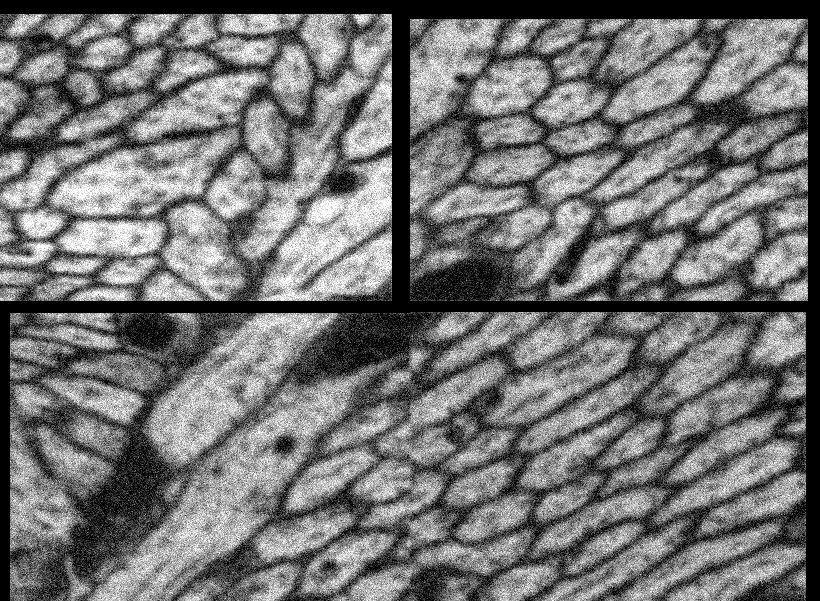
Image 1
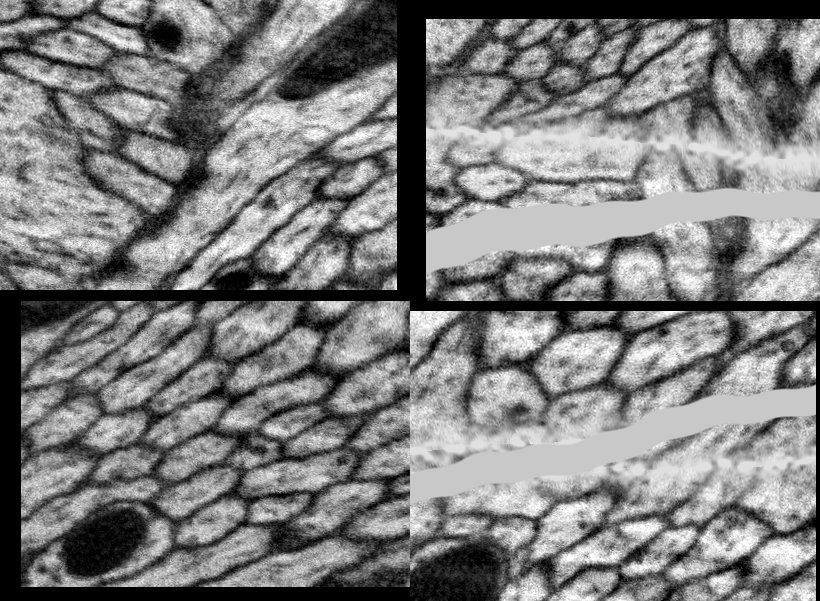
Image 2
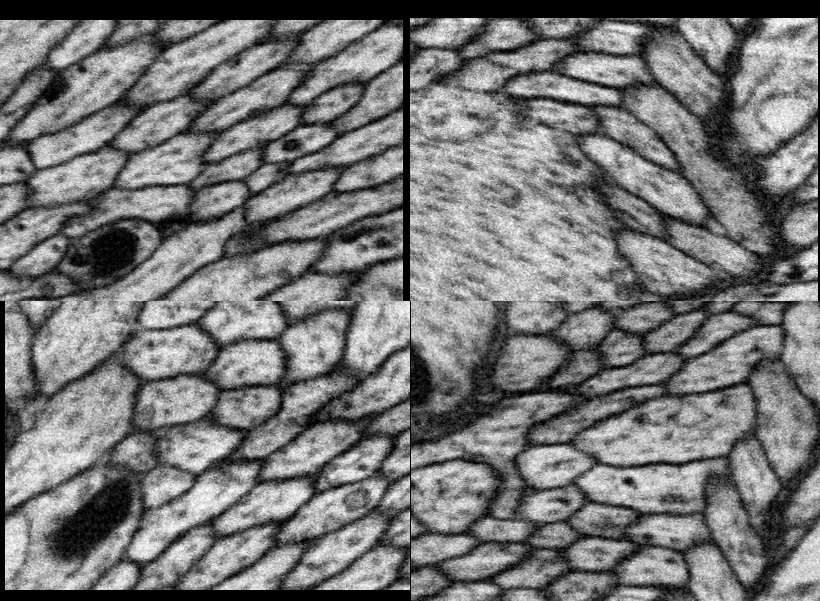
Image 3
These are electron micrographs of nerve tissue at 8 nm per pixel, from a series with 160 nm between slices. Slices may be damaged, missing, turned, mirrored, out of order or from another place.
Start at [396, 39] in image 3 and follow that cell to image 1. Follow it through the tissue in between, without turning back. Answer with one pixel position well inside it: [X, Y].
[567, 461]

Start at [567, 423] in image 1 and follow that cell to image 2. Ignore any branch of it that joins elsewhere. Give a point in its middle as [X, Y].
[291, 354]

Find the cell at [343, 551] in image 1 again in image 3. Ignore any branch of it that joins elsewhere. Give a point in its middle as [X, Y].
[80, 180]

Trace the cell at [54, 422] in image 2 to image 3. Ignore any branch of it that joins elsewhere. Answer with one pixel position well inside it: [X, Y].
[93, 133]

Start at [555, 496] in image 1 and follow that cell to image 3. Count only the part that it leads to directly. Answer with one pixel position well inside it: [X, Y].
[301, 141]

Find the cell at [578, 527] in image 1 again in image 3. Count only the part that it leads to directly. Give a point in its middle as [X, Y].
[353, 146]

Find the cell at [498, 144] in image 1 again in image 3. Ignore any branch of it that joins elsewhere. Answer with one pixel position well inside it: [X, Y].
[150, 355]

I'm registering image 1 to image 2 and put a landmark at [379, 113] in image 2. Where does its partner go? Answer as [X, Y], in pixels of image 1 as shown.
[378, 417]

